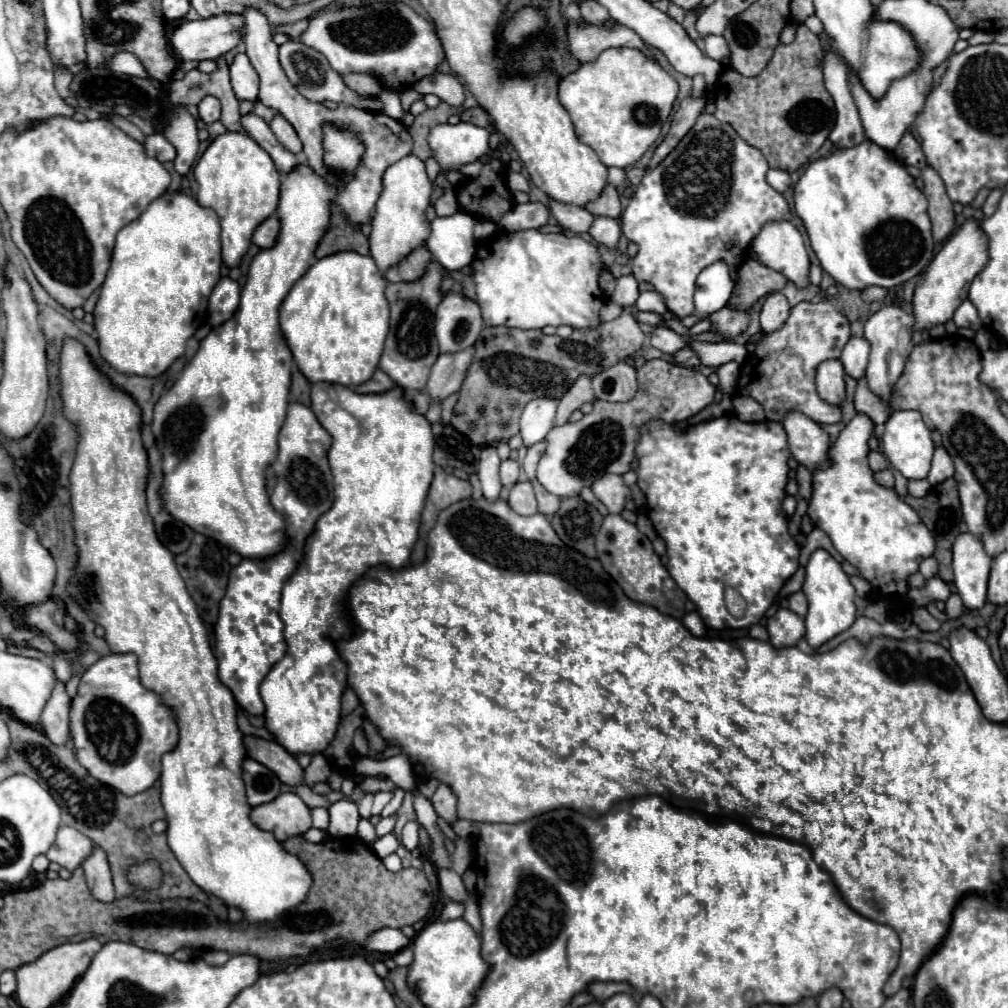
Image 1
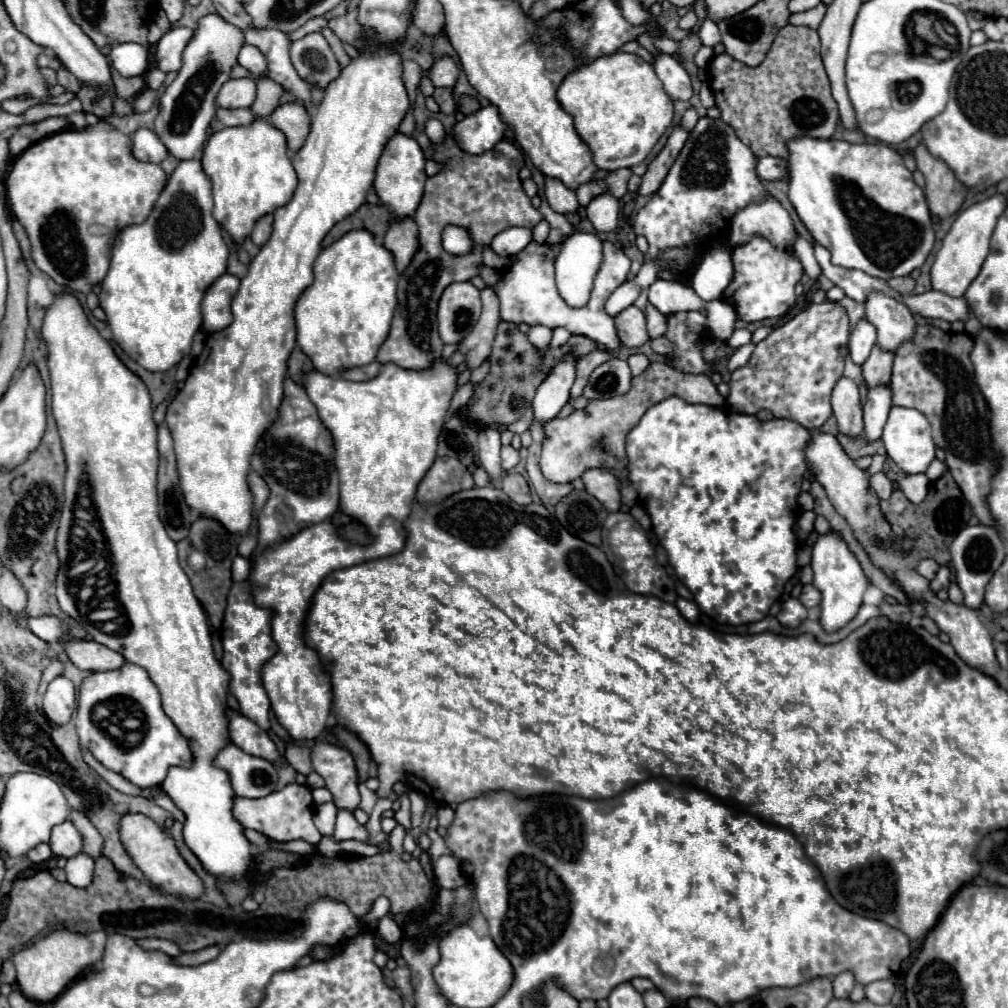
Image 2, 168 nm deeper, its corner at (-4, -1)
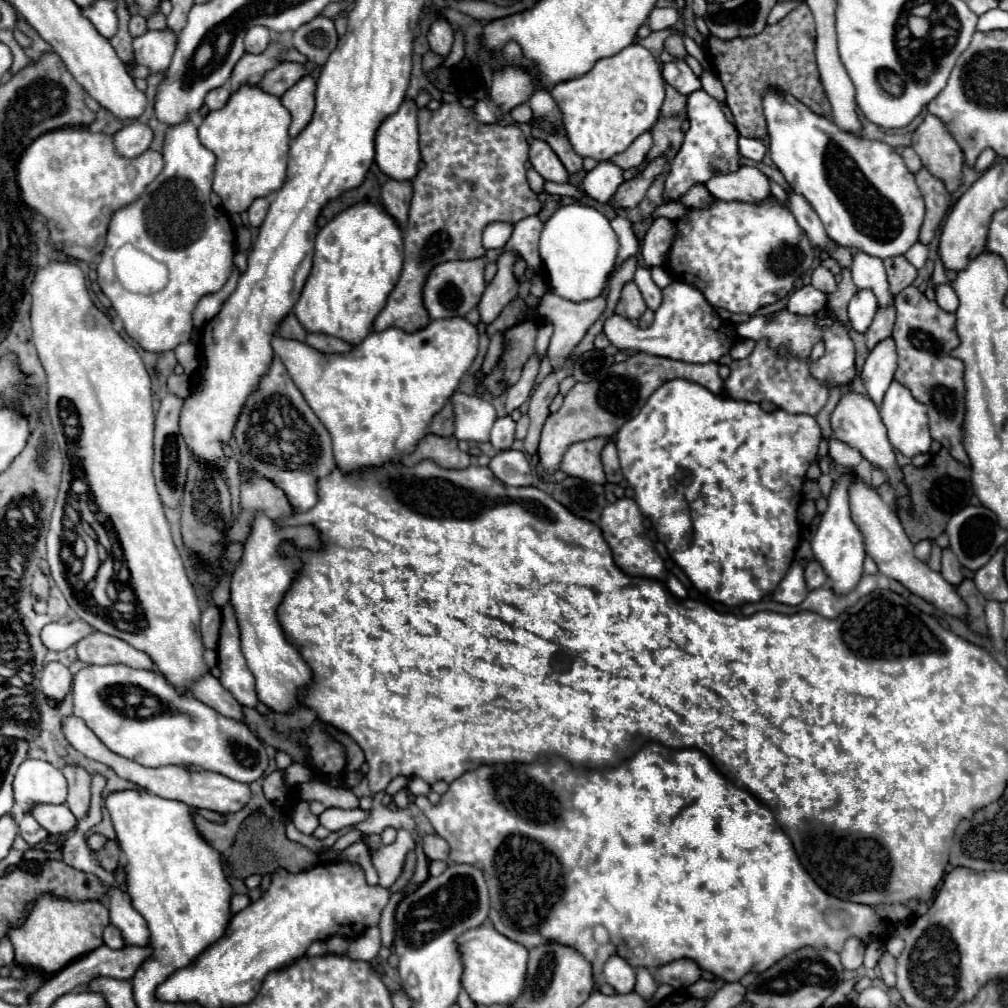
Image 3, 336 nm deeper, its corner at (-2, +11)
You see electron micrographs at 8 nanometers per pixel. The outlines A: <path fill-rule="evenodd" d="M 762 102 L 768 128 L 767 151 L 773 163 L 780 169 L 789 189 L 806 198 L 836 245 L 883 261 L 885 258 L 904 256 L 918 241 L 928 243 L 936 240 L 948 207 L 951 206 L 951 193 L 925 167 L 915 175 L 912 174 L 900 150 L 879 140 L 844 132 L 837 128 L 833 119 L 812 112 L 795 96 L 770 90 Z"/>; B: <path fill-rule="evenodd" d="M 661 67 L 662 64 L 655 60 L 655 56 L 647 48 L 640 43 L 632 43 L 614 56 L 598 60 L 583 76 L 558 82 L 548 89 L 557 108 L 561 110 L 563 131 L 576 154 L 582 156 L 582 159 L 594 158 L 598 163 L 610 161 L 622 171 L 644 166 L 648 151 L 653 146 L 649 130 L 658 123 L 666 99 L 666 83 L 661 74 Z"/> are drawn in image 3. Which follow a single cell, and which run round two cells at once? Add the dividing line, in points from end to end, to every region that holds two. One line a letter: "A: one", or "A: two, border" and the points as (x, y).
A: two, border (915, 175), (915, 184), (924, 203), (924, 216), (919, 229), (919, 240)
B: two, border (649, 131), (644, 131), (638, 135), (622, 151), (614, 154), (608, 160)

